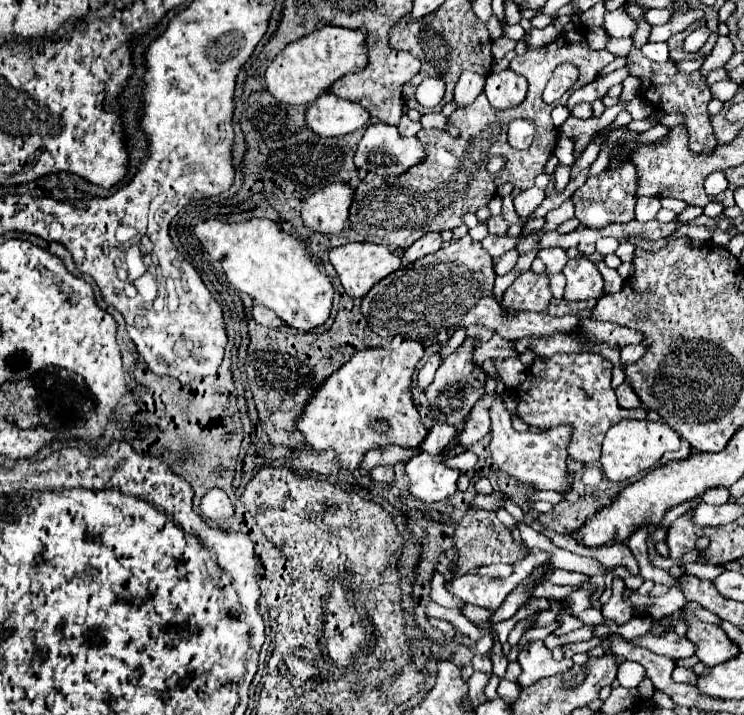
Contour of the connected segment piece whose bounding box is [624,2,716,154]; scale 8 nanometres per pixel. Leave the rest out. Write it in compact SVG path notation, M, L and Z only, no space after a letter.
M636 2L628 4L628 8L624 8L626 14L638 24L636 32L632 34L632 42L634 42L634 48L630 50L628 54L628 70L632 76L640 78L640 98L644 102L648 102L650 106L666 112L666 114L672 114L672 112L682 112L684 114L684 126L688 130L688 144L690 144L690 152L694 154L710 154L714 152L716 148L716 140L714 140L714 134L712 134L712 126L708 122L708 110L706 110L706 104L712 100L712 94L710 94L710 88L706 84L706 76L703 76L700 70L693 72L690 75L680 74L676 64L674 62L664 62L664 64L658 64L658 62L652 62L648 60L640 48L648 42L648 36L650 36L650 24L646 22L646 12L648 8L638 8Z

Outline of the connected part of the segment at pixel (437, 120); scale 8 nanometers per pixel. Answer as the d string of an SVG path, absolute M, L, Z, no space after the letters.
M430 112L422 116L422 126L424 128L434 128L434 130L444 130L450 134L456 134L456 128L448 122L448 118L442 112Z

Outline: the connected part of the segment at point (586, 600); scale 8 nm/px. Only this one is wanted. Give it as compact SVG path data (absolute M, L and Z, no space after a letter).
M580 588L580 590L576 590L576 592L568 598L568 600L570 600L572 614L578 614L578 612L590 608L590 606L592 606L590 596L592 596L592 590L588 590L588 588Z

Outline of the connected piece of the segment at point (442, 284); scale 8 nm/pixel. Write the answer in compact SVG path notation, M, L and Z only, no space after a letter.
M466 234L464 238L440 248L436 254L424 256L422 260L416 260L412 264L408 262L400 270L380 280L362 298L362 312L370 328L374 328L380 338L402 336L406 340L420 340L426 346L442 344L450 340L450 336L460 326L470 324L484 324L506 340L574 334L580 328L580 318L576 316L558 318L546 312L518 312L518 316L506 316L492 292L494 278L496 274L490 254L482 248L480 242L474 242Z

